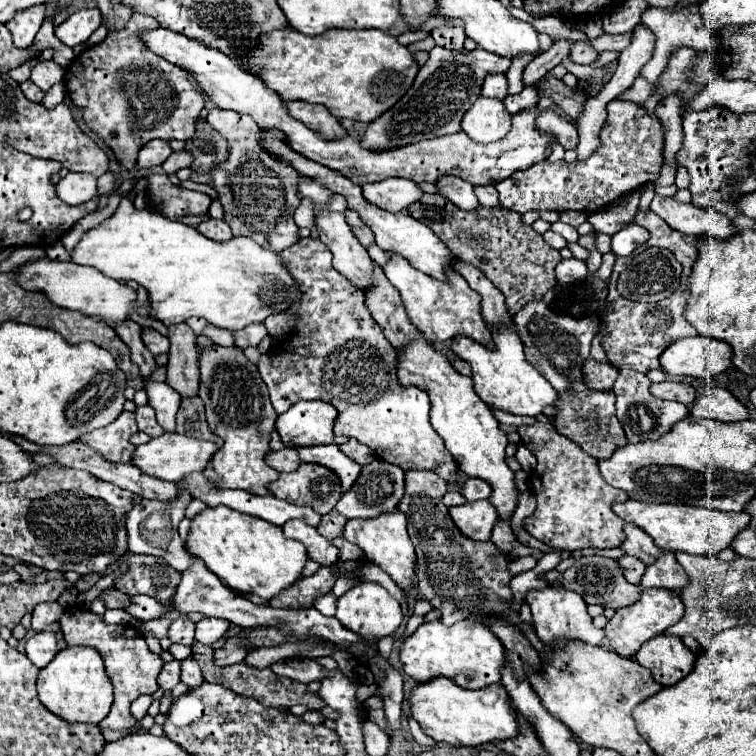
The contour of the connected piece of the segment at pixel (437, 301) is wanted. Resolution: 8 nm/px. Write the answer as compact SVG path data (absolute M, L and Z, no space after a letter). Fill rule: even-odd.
M390 254L390 262L382 270L390 284L398 288L408 318L418 330L424 332L428 342L448 342L456 336L466 336L482 346L492 344L492 332L488 332L488 326L480 312L480 296L466 284L466 280L456 270L448 270L448 282L440 282L416 270L406 258L394 254Z

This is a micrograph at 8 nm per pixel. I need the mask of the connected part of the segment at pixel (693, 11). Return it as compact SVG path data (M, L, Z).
M694 4L690 8L684 8L684 10L674 10L674 8L646 8L642 12L642 22L650 30L654 30L654 34L656 34L656 50L654 50L654 56L642 68L642 76L648 82L656 82L658 80L658 76L662 74L662 70L664 70L666 62L668 62L668 56L674 52L674 48L690 46L690 48L696 48L696 50L702 50L702 52L709 52L715 55L720 46L717 33L712 30L706 30L706 26L702 22L702 12L698 10L698 4Z

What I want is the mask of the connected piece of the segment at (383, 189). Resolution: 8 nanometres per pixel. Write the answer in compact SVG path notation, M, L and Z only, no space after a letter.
M386 178L382 182L370 182L362 190L372 190L372 202L388 212L404 212L424 192L422 188L406 178Z

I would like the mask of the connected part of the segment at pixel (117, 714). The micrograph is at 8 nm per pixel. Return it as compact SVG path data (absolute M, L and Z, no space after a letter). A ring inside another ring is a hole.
M74 606L62 614L58 620L60 630L64 634L64 640L68 646L78 644L78 646L92 646L96 648L106 664L106 674L114 686L114 704L110 714L98 724L100 730L122 730L122 728L132 728L136 726L136 718L130 712L130 704L142 696L142 694L154 694L158 690L158 674L164 666L158 654L150 652L144 636L132 628L132 626L122 626L122 624L106 624L100 614L94 614L88 608Z

